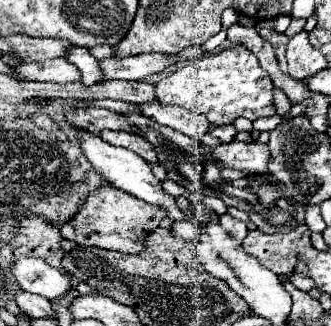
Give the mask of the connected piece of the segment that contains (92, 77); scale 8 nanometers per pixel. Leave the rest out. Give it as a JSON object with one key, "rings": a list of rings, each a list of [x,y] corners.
{"rings":[[[72,48],[70,54],[66,56],[66,60],[70,60],[82,74],[82,84],[84,86],[94,86],[100,80],[100,64],[98,60],[84,48]]]}

